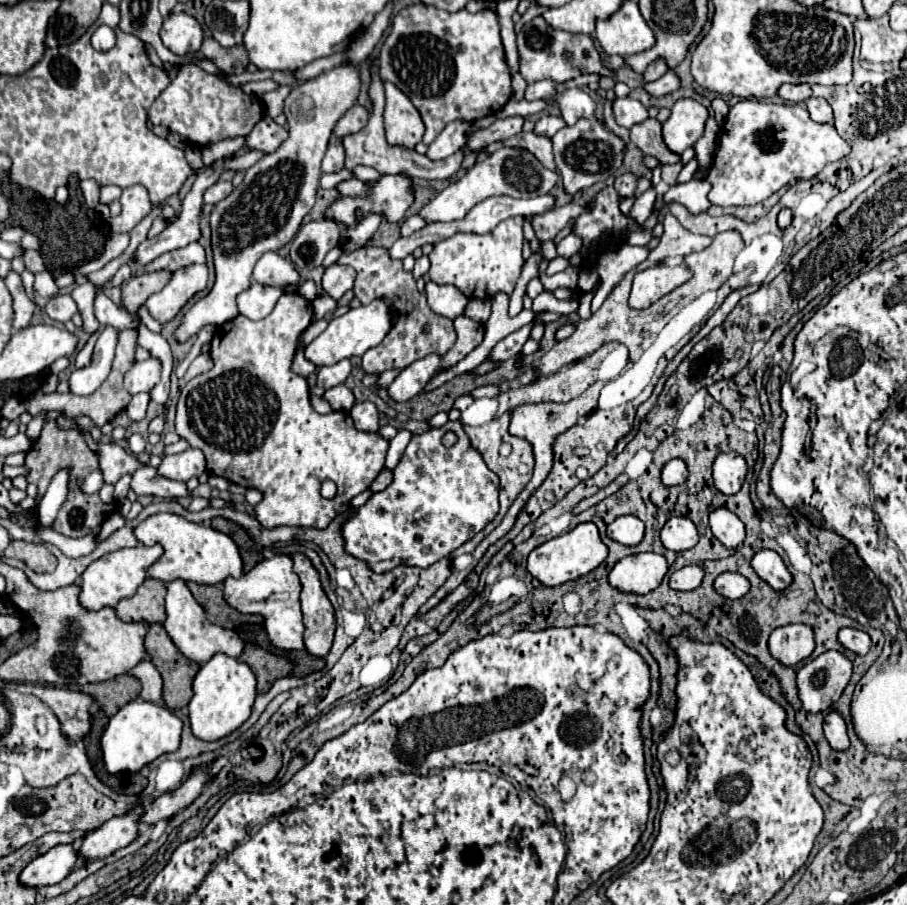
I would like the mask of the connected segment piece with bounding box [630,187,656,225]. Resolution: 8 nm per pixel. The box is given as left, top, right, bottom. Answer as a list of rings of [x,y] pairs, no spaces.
[[[650,187],[646,193],[642,193],[642,195],[634,201],[634,205],[632,205],[632,209],[630,209],[630,217],[632,217],[638,225],[642,225],[642,223],[650,217],[652,207],[654,207],[654,201],[656,201],[656,191]]]

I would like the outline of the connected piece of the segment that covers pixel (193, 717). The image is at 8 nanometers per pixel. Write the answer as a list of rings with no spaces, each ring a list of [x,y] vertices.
[[[216,653],[210,661],[206,661],[200,667],[200,671],[194,677],[192,689],[194,695],[188,703],[192,735],[204,741],[216,741],[238,729],[250,717],[256,699],[256,677],[246,663]]]

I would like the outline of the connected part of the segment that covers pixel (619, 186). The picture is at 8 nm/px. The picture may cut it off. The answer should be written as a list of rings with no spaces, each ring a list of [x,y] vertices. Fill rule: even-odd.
[[[624,173],[624,175],[616,177],[614,189],[616,189],[616,193],[618,193],[620,197],[630,197],[630,195],[634,193],[634,189],[636,189],[636,181],[638,181],[638,179],[636,179],[632,173]]]

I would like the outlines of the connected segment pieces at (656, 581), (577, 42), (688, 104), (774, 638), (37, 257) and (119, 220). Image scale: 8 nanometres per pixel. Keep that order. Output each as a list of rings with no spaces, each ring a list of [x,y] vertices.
[[[658,553],[628,555],[612,567],[610,585],[624,593],[646,595],[662,583],[666,573],[668,563],[664,555]]]
[[[540,15],[520,29],[518,53],[520,53],[520,73],[528,83],[542,81],[542,79],[564,83],[582,73],[600,73],[600,75],[606,73],[606,69],[600,65],[600,55],[590,35],[574,35],[574,33],[552,29]]]
[[[678,99],[672,107],[670,119],[662,125],[664,143],[676,155],[694,147],[694,143],[704,135],[704,123],[708,119],[708,109],[694,99]]]
[[[804,623],[778,627],[770,635],[770,653],[784,665],[798,665],[814,651],[814,631]]]
[[[25,250],[24,263],[25,268],[34,274],[45,270],[45,264],[41,254],[36,250]]]
[[[132,185],[122,189],[118,201],[122,205],[122,213],[114,217],[114,225],[110,227],[112,233],[130,233],[132,227],[152,211],[148,191],[142,185]]]

